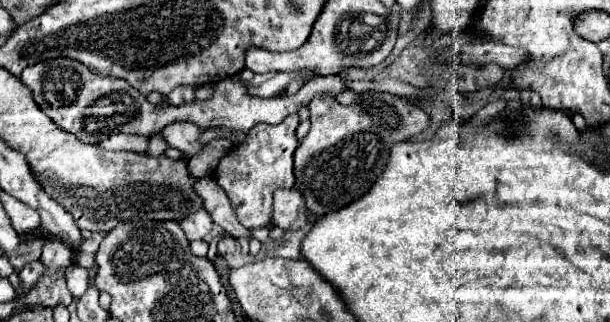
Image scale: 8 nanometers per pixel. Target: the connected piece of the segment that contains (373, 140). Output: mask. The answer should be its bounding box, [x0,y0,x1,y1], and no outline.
[294,92,430,216]

